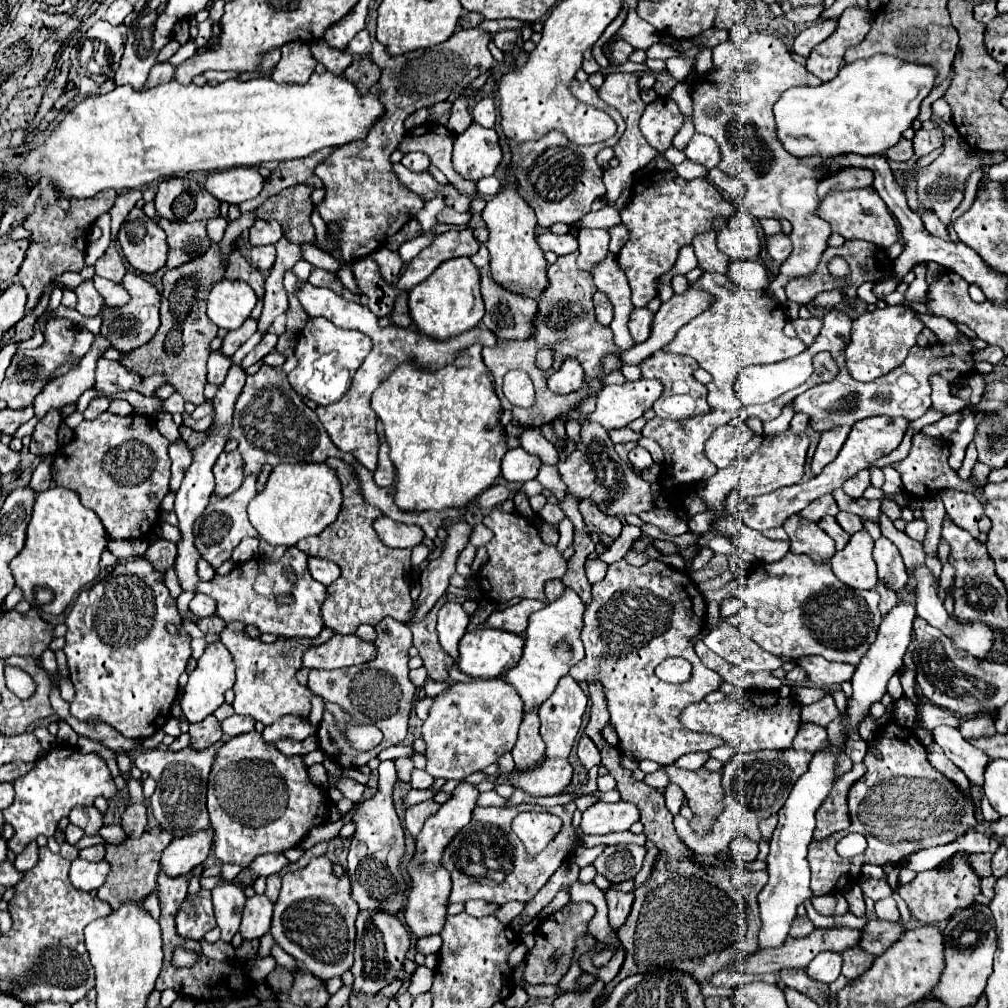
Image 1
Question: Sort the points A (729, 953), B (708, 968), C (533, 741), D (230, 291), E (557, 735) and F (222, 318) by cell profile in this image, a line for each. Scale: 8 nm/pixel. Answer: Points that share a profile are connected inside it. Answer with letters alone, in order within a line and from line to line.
A B
C
D F
E

